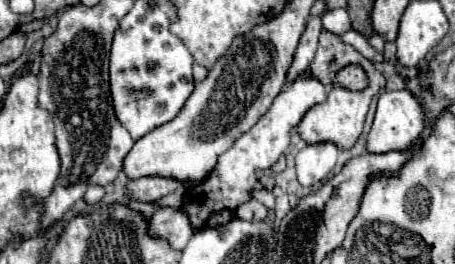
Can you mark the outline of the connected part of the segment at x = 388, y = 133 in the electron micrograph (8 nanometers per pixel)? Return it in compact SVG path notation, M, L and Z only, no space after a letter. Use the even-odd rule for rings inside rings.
M410 90L384 92L378 98L378 108L376 108L372 130L368 134L366 148L370 152L374 152L374 154L392 152L392 150L404 150L414 138L418 138L422 134L424 126L426 126L426 110Z

